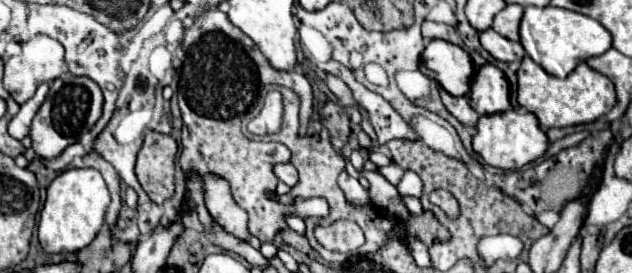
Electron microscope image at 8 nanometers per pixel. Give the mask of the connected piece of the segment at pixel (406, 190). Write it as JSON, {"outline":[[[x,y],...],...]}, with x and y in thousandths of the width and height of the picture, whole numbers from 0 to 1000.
{"outline":[[[642,623],[633,674],[630,674],[630,703],[636,718],[655,718],[655,725],[665,725],[668,718],[668,659],[658,630],[649,630]]]}

